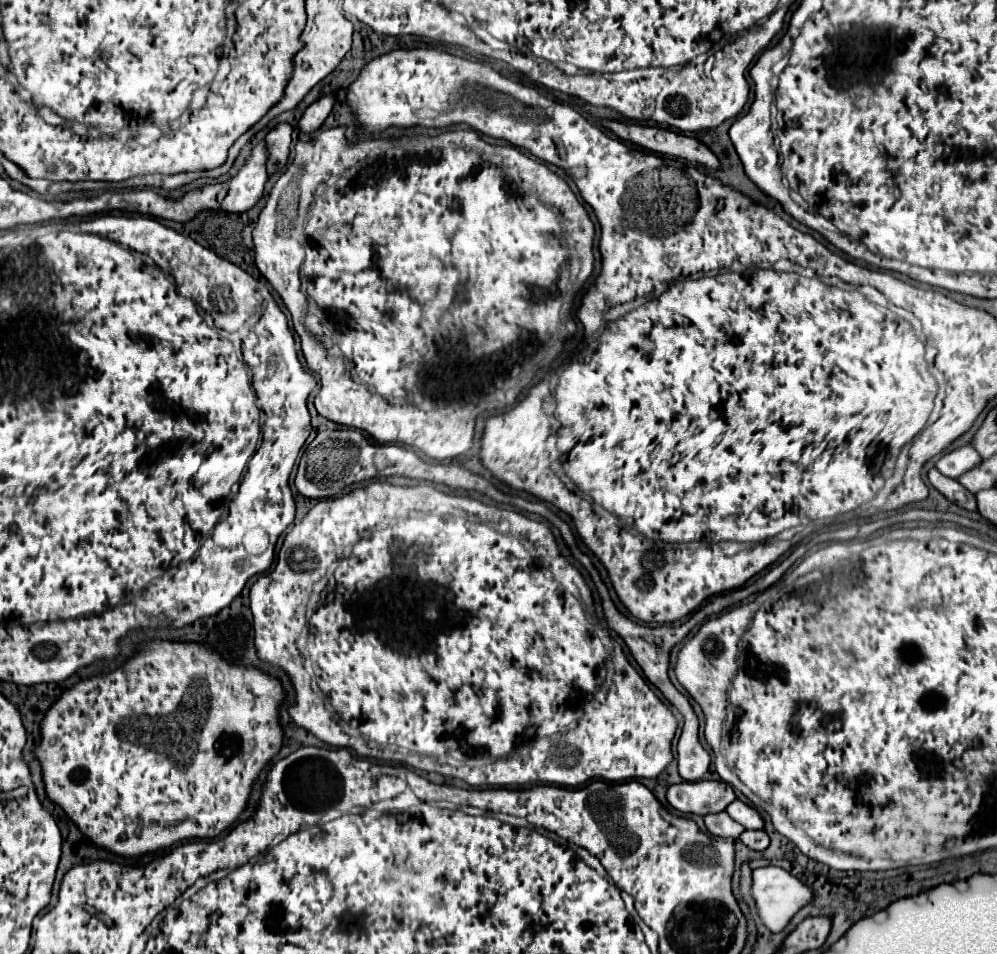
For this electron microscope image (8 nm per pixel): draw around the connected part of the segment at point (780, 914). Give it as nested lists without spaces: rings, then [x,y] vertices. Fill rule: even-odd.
[[[762,867],[762,869],[754,869],[752,871],[752,897],[758,909],[758,917],[762,921],[762,925],[772,931],[772,933],[780,933],[788,921],[812,899],[812,889],[806,887],[804,883],[800,883],[796,877],[792,877],[788,871],[780,869],[780,867]]]

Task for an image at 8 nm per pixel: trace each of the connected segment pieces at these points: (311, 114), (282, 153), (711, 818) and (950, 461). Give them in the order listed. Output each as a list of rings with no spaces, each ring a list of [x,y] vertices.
[[[324,95],[322,99],[314,101],[302,115],[298,127],[302,133],[312,133],[312,131],[318,131],[320,125],[326,121],[326,117],[330,115],[332,107],[334,107],[334,101],[336,97],[334,95]]]
[[[278,123],[268,135],[266,135],[266,143],[268,143],[268,175],[272,173],[280,173],[286,169],[286,159],[288,159],[288,149],[290,149],[290,141],[292,141],[292,131],[294,127],[290,123]]]
[[[726,811],[714,813],[714,815],[706,815],[704,823],[706,823],[706,829],[712,835],[724,837],[724,839],[738,839],[740,833],[744,831],[744,827],[740,823],[736,823]]]
[[[962,445],[946,455],[942,455],[936,463],[936,469],[940,473],[944,473],[946,477],[952,477],[952,479],[958,479],[962,473],[966,473],[968,469],[976,467],[980,463],[980,455],[976,453],[974,447],[970,445]]]

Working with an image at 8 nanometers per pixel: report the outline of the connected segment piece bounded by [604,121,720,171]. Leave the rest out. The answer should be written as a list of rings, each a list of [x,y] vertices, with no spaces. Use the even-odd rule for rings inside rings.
[[[604,121],[604,127],[614,131],[620,139],[636,143],[656,155],[682,157],[686,161],[700,163],[714,171],[720,169],[720,161],[706,145],[682,133],[674,133],[668,129],[660,129],[660,127],[640,127],[632,123],[618,123],[618,121]]]

